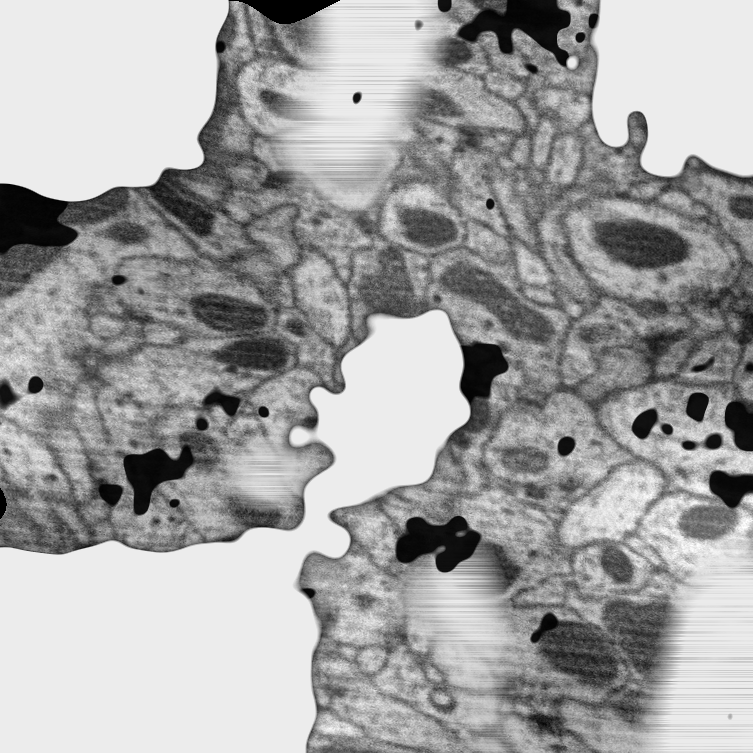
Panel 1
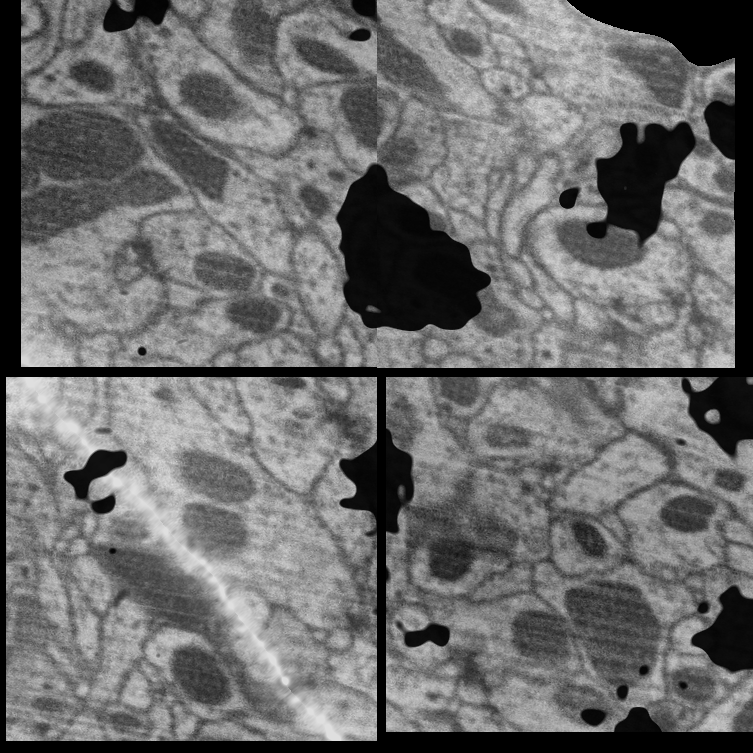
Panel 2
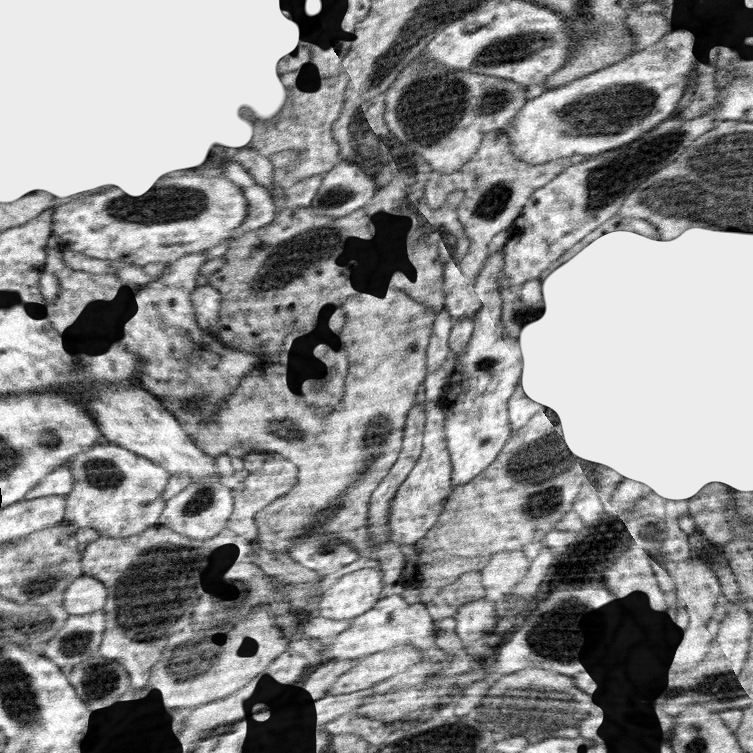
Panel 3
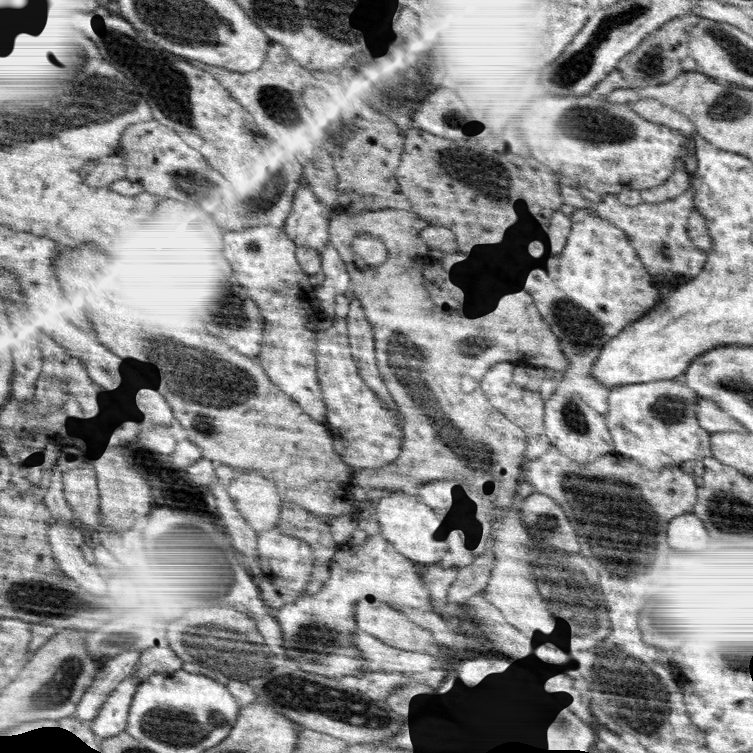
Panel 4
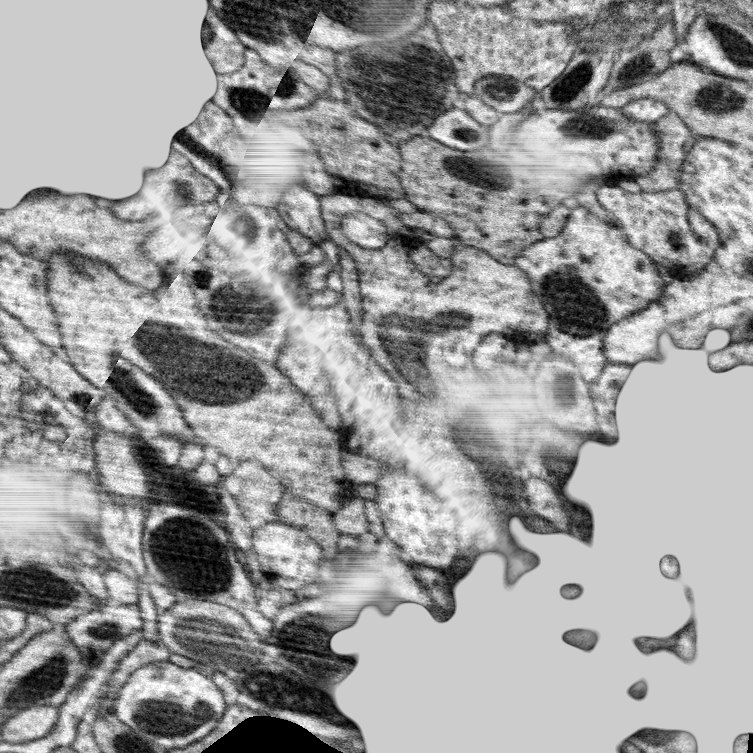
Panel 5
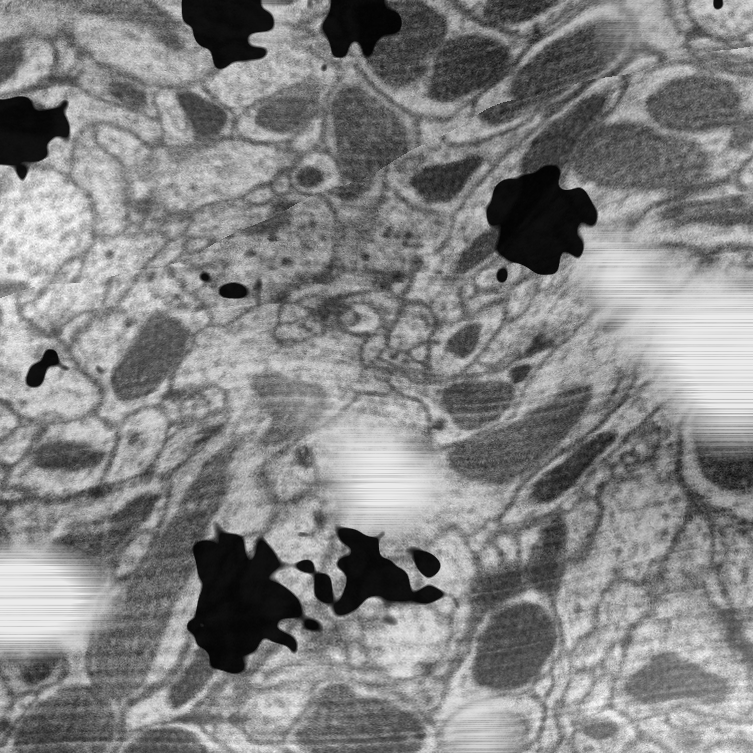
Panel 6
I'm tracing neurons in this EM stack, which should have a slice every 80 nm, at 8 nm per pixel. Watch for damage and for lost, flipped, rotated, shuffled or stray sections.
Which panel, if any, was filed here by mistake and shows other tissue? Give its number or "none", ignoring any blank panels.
none

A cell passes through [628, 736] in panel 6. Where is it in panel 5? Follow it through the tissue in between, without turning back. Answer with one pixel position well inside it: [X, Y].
[93, 634]

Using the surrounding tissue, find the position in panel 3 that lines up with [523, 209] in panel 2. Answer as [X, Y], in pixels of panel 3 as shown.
[242, 181]

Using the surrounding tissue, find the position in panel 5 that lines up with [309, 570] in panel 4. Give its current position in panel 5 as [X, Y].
[308, 569]

